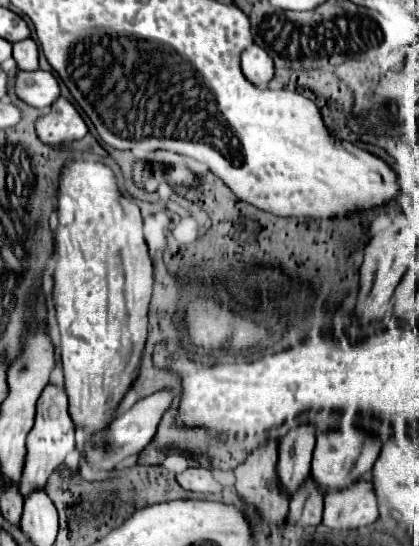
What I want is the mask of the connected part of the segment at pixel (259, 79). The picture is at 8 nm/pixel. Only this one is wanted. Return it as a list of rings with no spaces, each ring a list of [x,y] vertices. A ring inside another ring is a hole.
[[[252,45],[242,53],[242,73],[252,85],[266,87],[274,77],[274,61],[264,49]]]

